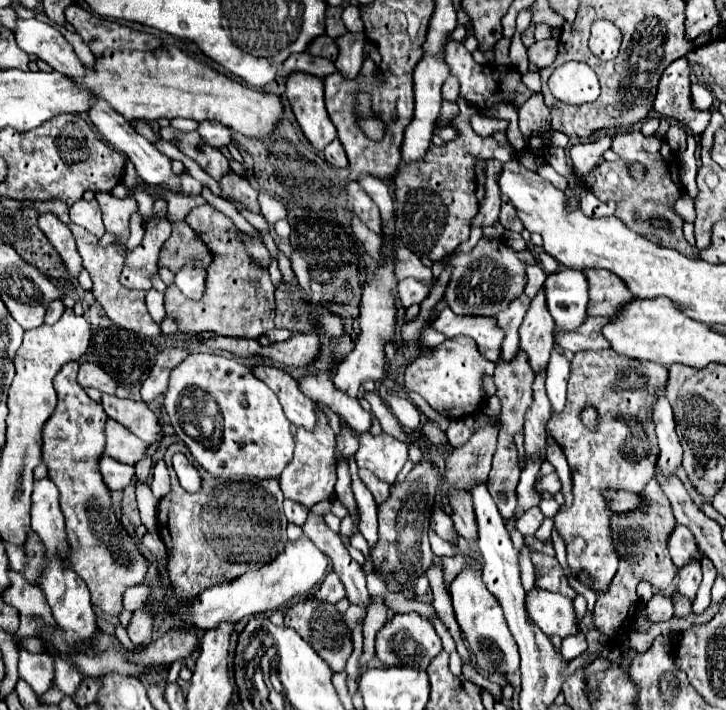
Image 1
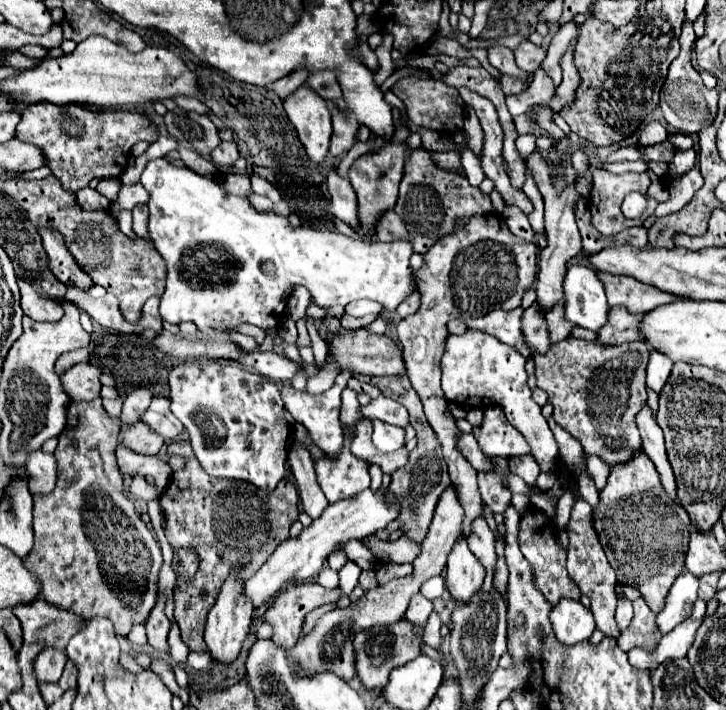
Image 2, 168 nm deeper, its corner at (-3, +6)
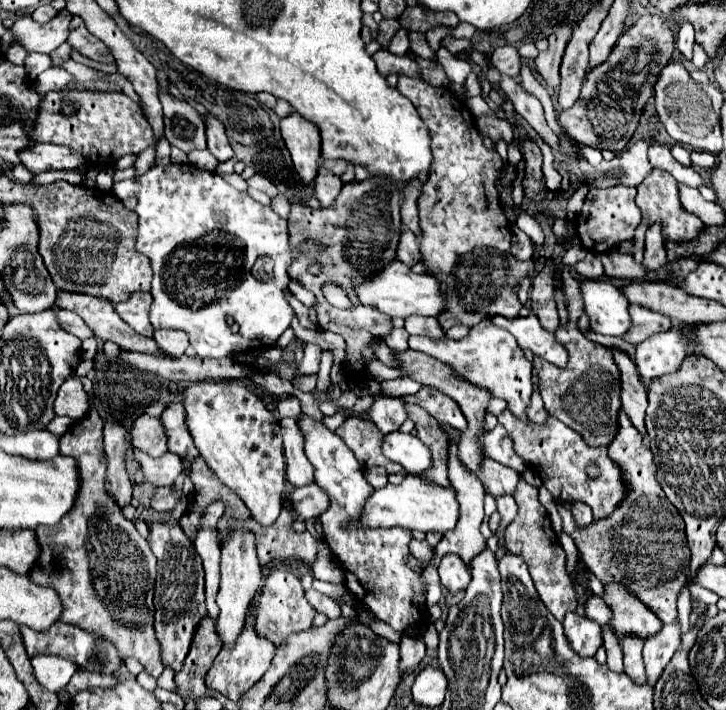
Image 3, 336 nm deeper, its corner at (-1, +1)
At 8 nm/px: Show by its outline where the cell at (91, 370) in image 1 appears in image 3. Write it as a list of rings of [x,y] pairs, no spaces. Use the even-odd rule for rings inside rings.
[[[71,376],[59,388],[57,402],[55,402],[55,414],[67,416],[71,420],[79,420],[87,412],[89,412],[89,402],[87,402],[87,394],[81,386],[81,380],[77,376]]]

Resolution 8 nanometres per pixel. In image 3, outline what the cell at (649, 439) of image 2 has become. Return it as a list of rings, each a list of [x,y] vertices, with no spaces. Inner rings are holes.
[[[611,348],[615,354],[615,362],[617,368],[621,370],[621,402],[623,408],[627,412],[627,416],[631,418],[633,426],[647,436],[645,430],[645,408],[647,408],[647,392],[645,386],[639,380],[639,372],[633,364],[633,360],[619,348]]]

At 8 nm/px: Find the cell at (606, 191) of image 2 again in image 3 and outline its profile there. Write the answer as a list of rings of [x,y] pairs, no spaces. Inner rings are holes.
[[[613,186],[605,190],[591,188],[585,198],[581,214],[575,218],[575,230],[585,250],[607,252],[611,248],[617,248],[625,240],[633,240],[639,222],[641,222],[641,210],[637,210],[635,204],[635,188],[627,186]]]

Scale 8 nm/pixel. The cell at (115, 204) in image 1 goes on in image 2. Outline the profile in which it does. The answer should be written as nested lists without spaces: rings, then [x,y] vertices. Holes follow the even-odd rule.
[[[105,179],[105,181],[99,181],[99,185],[97,185],[97,191],[101,195],[105,195],[111,203],[117,199],[119,189],[121,189],[121,181],[119,179],[109,179],[109,181]]]

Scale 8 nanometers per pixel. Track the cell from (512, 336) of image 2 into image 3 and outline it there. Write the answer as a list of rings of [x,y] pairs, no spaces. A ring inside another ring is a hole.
[[[529,314],[527,318],[495,318],[493,320],[497,326],[501,328],[507,328],[515,338],[517,338],[517,344],[521,348],[529,348],[533,354],[545,358],[547,362],[559,366],[559,368],[565,368],[567,366],[567,360],[569,360],[569,354],[565,350],[565,346],[561,346],[555,338],[553,332],[547,332],[541,324],[539,324],[539,318],[537,314]]]

